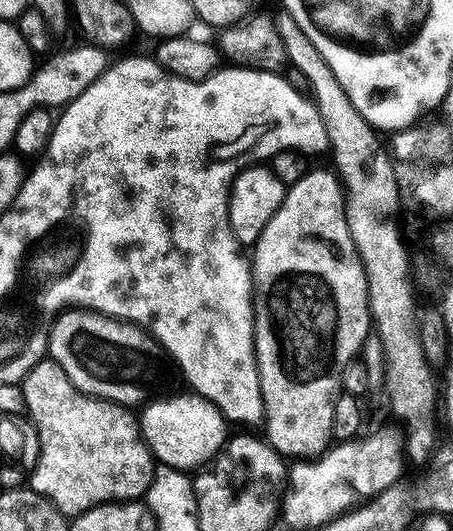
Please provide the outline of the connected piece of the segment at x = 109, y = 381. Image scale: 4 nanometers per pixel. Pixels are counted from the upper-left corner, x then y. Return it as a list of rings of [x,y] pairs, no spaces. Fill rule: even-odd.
[[[68,308],[56,315],[48,332],[47,357],[57,362],[74,385],[84,394],[110,402],[133,404],[140,398],[140,386],[136,382],[148,382],[160,374],[162,347],[148,332],[130,322],[99,314],[87,308]]]

